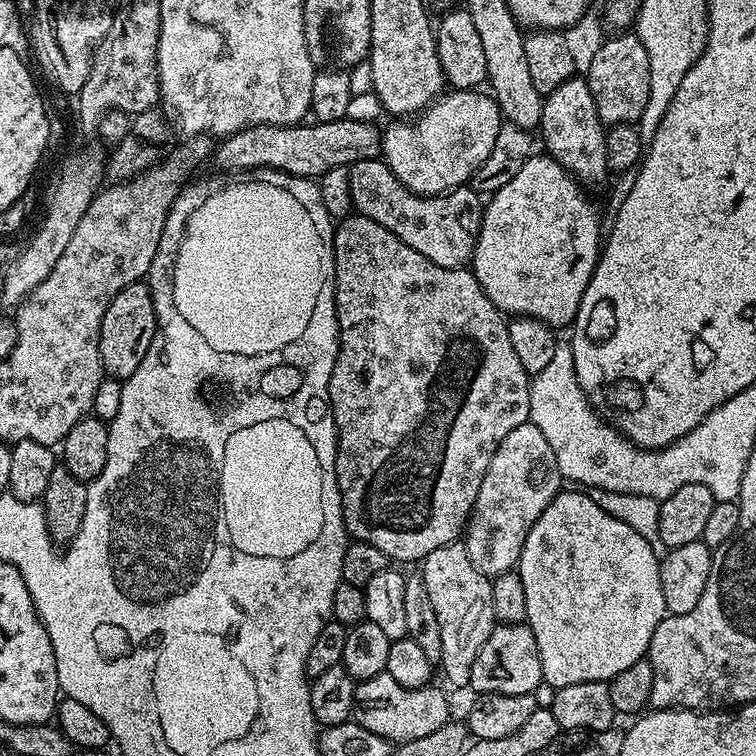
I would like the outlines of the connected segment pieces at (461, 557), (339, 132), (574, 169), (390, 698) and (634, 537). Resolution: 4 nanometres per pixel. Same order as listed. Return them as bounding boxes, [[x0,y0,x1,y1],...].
[[422,542,498,689],[214,118,381,178],[538,79,609,185],[352,672,450,746],[518,490,666,689]]

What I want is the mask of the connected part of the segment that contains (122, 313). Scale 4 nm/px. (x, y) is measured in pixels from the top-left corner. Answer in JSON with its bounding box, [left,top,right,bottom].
[98,283,156,380]

